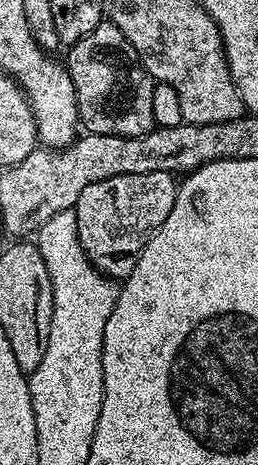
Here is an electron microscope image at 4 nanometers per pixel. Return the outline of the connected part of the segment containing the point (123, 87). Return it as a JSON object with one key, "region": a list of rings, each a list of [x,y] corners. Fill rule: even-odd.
{"region":[[[110,22],[98,24],[85,38],[66,49],[67,73],[73,78],[73,90],[79,107],[79,123],[90,134],[114,136],[143,136],[156,127],[153,118],[155,84],[145,81],[143,65],[132,62],[119,72],[119,56],[127,48],[127,39]]]}

